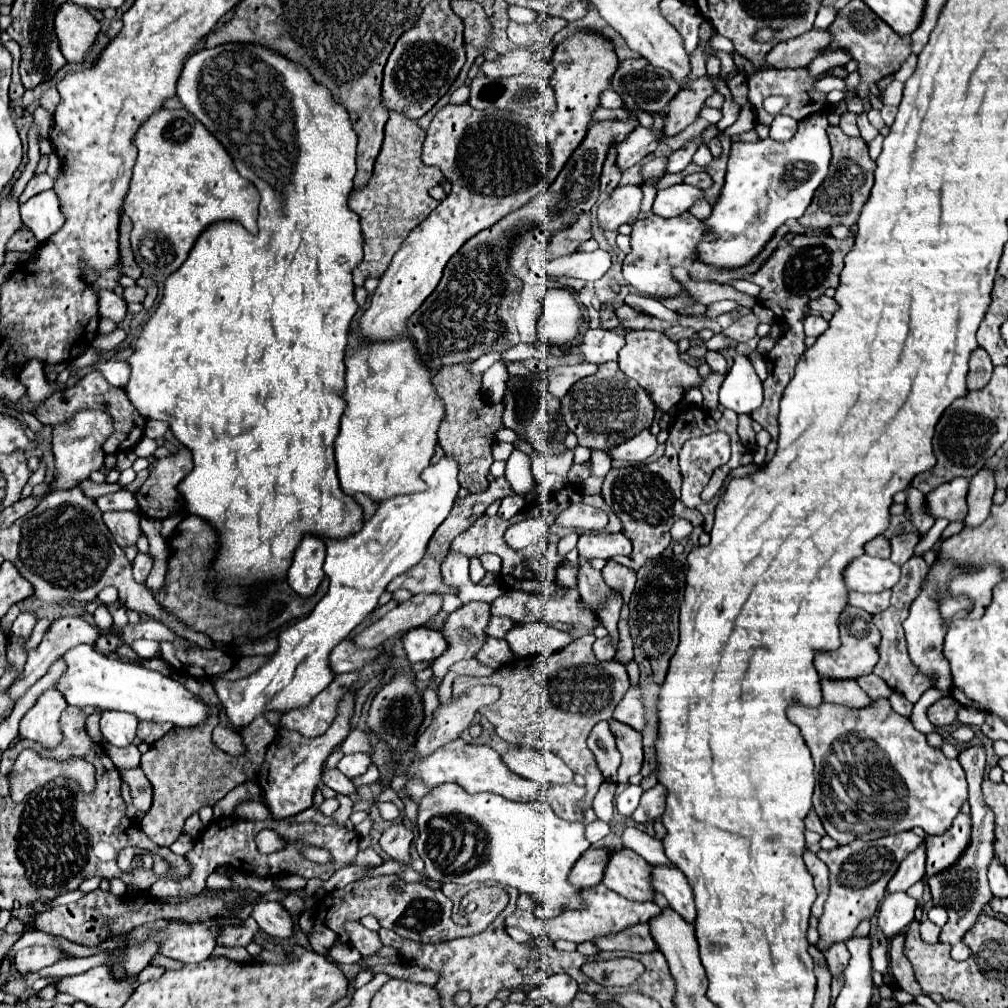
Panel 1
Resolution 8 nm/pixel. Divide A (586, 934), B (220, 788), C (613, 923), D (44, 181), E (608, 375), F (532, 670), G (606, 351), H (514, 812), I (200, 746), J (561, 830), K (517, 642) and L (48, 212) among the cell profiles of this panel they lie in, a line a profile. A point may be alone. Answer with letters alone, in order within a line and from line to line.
A C
B I
D
E
F
G
H J
K
L

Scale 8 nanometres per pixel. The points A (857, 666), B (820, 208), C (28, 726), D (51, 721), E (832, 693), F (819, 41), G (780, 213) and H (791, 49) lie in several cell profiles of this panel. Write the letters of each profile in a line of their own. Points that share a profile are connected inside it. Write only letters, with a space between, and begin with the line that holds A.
A
B
C D
E
F H
G

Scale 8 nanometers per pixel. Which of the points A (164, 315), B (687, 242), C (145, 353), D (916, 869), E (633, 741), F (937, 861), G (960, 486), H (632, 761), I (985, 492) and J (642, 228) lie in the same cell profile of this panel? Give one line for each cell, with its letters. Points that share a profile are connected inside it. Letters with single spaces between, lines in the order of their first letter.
A C
B J
D
E H
F
G
I

